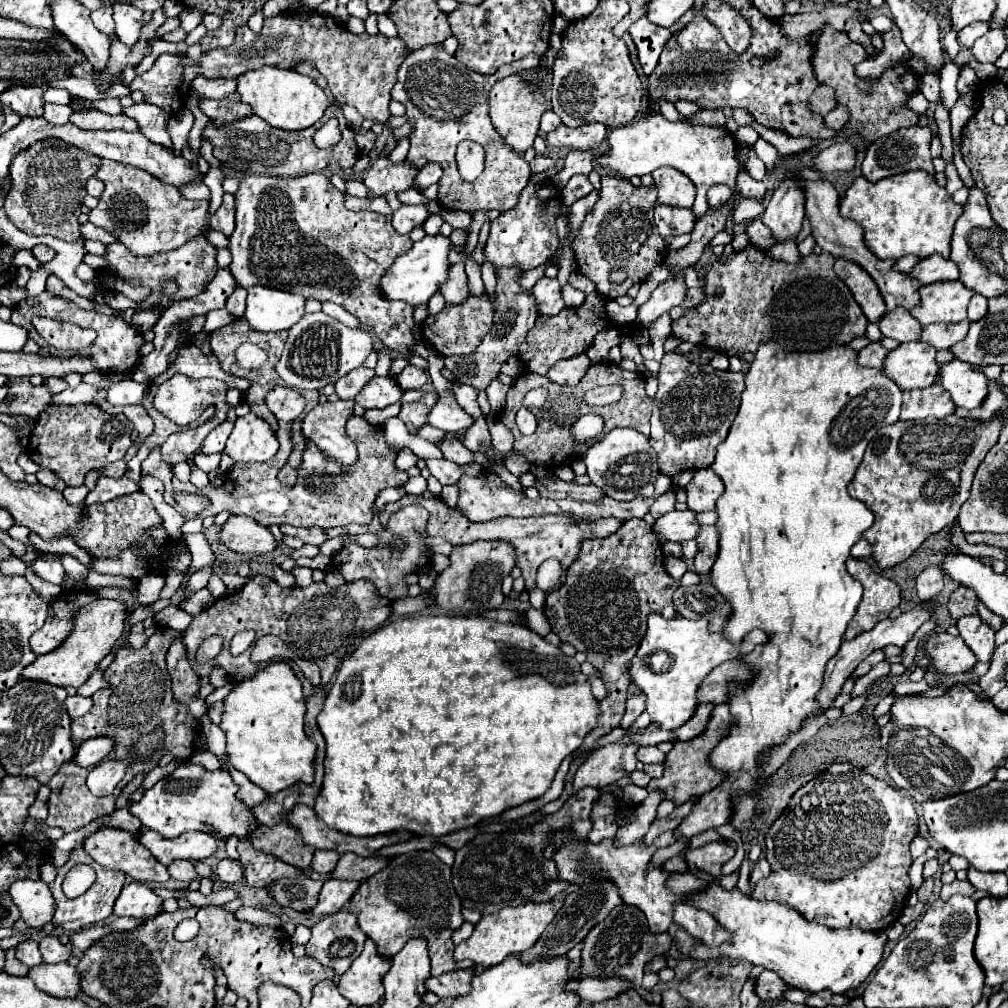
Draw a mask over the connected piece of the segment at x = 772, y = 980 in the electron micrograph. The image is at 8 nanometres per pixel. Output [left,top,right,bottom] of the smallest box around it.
[755,971,787,1001]

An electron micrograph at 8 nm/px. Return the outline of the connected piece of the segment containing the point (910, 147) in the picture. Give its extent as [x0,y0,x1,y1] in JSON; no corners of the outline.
[861,125,933,183]

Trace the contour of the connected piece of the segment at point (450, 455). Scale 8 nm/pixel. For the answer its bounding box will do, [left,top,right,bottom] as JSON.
[439,433,473,465]

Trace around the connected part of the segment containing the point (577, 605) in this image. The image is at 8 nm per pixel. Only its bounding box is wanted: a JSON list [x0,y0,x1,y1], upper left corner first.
[545,519,679,759]

